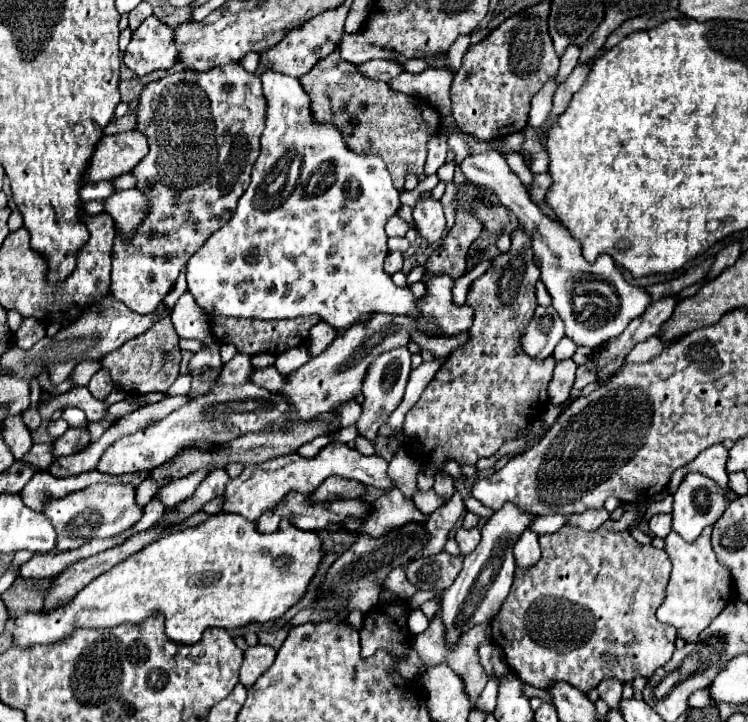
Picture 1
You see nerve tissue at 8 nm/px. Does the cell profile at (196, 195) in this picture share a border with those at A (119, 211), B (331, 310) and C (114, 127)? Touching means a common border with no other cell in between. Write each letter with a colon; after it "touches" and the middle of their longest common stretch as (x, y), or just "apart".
A: touches (146, 209)
B: touches (250, 173)
C: touches (135, 119)

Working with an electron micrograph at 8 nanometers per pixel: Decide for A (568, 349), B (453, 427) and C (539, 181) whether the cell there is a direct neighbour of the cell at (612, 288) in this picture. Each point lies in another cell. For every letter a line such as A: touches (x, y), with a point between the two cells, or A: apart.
A: touches (572, 339)
B: touches (531, 249)
C: touches (530, 199)

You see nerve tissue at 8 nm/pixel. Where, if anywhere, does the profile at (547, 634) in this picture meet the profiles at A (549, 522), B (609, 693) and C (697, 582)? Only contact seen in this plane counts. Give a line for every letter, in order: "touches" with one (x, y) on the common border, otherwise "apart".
A: touches (553, 532)
B: touches (609, 678)
C: touches (664, 595)

